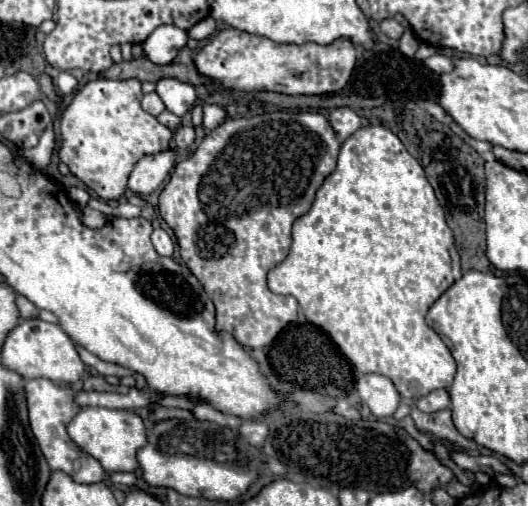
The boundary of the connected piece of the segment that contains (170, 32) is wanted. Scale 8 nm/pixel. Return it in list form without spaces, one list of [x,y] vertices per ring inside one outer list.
[[[161,25],[147,37],[143,49],[153,63],[167,65],[173,61],[173,57],[177,57],[177,51],[185,47],[187,39],[189,33],[185,29],[179,29],[175,25]]]

